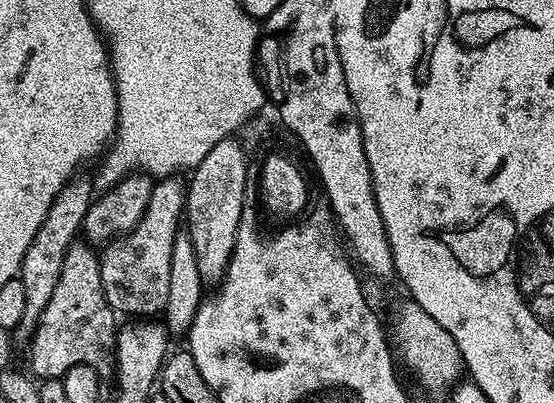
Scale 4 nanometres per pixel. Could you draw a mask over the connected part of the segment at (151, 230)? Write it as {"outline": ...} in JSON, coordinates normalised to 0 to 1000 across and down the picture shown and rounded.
{"outline":[[[321,437],[278,452],[267,516],[238,576],[208,591],[182,623],[177,663],[184,722],[208,782],[285,784],[303,754],[303,692],[310,655],[310,596],[325,576],[336,516],[336,462]]]}

